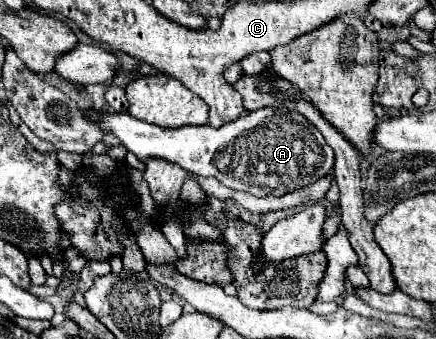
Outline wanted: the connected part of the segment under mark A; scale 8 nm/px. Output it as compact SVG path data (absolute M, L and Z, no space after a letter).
M284 105L246 111L236 121L218 129L210 125L164 129L134 119L128 113L102 113L96 109L88 109L84 113L94 121L94 125L98 125L98 129L102 129L104 137L118 137L118 141L140 161L146 157L166 159L182 165L182 169L194 175L216 177L232 191L244 191L254 197L292 193L330 175L334 169L334 151L320 131L298 111L286 109Z

